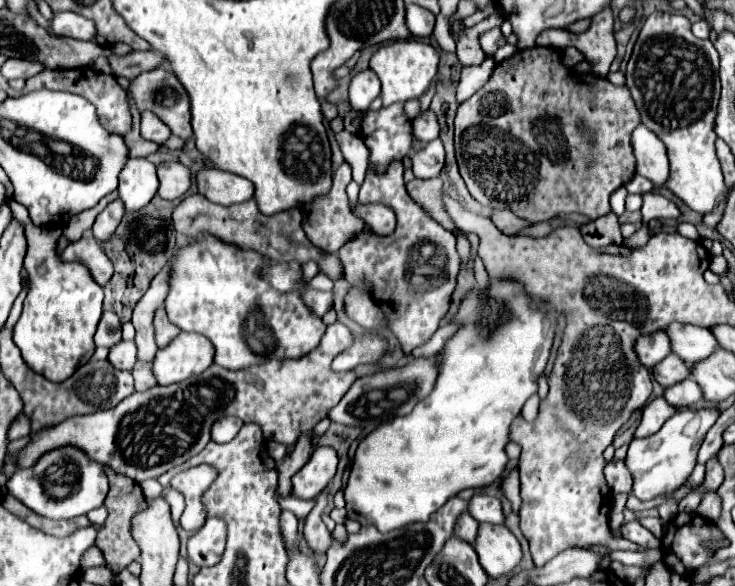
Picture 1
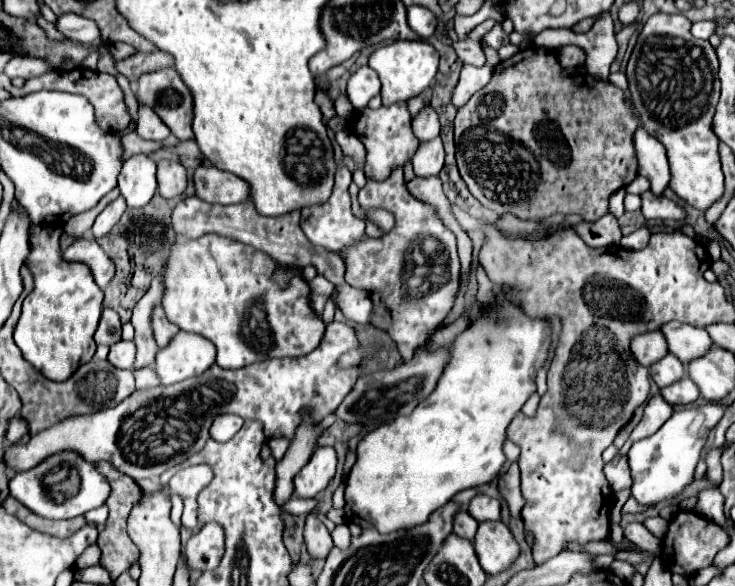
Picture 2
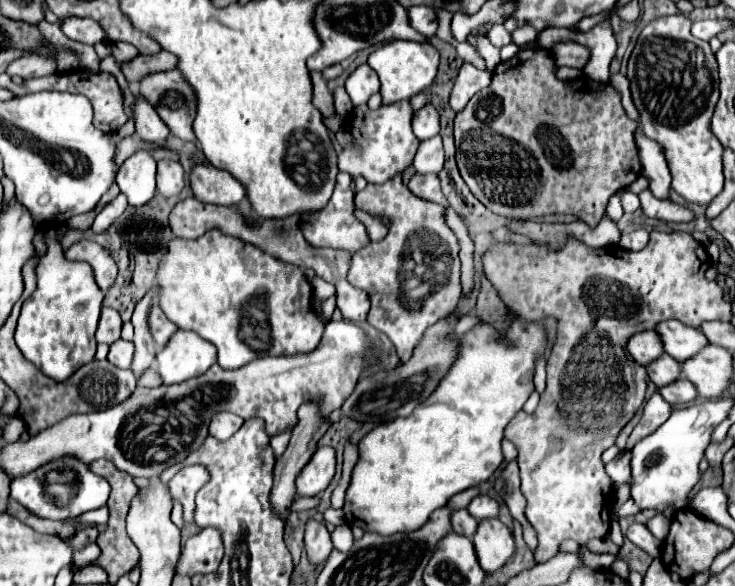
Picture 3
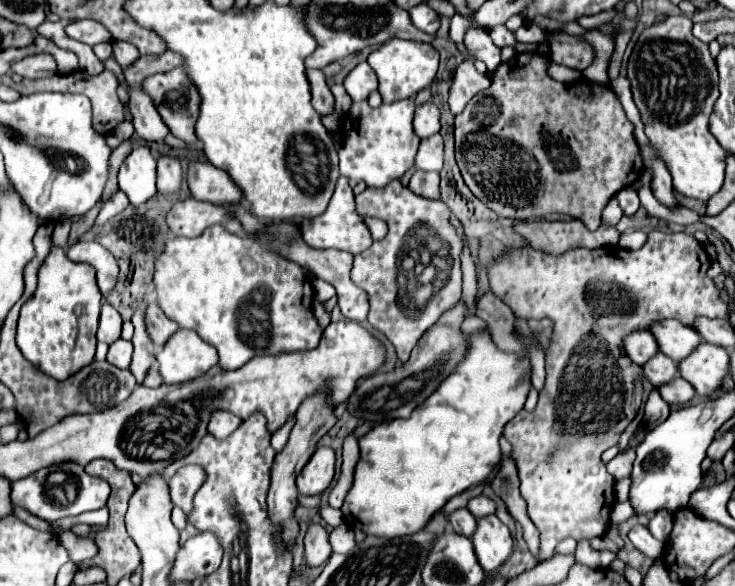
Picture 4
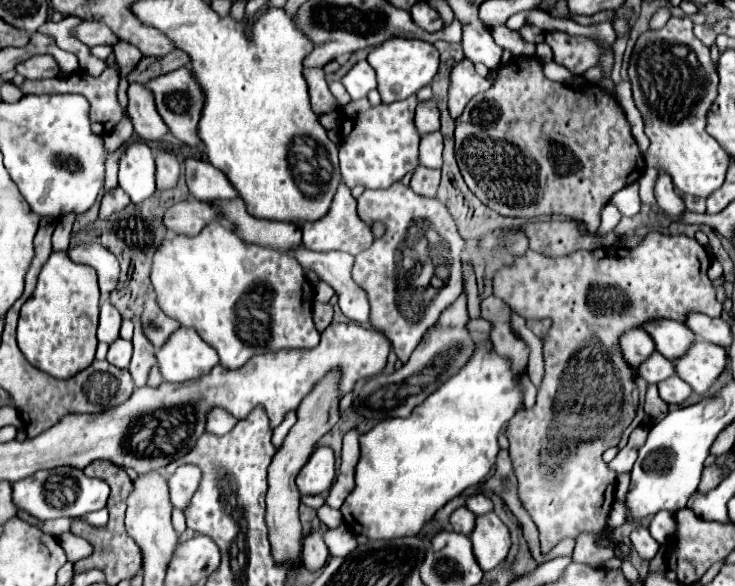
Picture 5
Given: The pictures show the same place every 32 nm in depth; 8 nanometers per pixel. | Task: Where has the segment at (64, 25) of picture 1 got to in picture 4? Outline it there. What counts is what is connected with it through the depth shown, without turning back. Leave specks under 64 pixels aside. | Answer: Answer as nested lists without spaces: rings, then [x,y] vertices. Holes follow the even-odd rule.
[[[72,20],[66,26],[66,34],[78,42],[84,44],[100,44],[100,42],[112,42],[112,38],[108,36],[108,30],[96,22],[96,20]]]

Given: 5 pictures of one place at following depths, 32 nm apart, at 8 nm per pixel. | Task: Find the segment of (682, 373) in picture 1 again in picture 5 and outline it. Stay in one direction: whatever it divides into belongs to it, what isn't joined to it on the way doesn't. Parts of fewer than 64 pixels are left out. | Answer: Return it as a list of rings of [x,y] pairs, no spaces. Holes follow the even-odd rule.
[[[654,352],[644,364],[640,364],[640,376],[648,380],[648,384],[660,384],[676,374],[674,362],[664,358],[660,352]]]

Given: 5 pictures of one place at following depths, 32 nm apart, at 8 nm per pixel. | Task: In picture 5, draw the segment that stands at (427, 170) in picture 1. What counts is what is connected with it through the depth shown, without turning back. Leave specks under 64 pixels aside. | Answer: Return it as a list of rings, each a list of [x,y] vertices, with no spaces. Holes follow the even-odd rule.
[[[432,132],[432,136],[422,136],[420,140],[420,160],[418,166],[442,168],[442,134]]]

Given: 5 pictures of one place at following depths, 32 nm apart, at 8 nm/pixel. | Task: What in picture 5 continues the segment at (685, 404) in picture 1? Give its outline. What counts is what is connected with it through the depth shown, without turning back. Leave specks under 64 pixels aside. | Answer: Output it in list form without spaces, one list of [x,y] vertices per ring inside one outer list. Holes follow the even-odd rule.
[[[672,376],[672,380],[664,380],[664,384],[658,384],[658,390],[660,390],[660,398],[670,406],[684,404],[692,394],[692,388],[678,376]]]

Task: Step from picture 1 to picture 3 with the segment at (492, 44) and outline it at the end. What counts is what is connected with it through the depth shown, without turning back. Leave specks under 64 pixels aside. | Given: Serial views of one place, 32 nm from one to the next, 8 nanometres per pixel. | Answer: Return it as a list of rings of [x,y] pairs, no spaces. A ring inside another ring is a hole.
[[[502,24],[493,25],[489,32],[486,34],[486,38],[496,46],[496,48],[502,48],[504,44],[510,44],[510,34],[504,30]]]

